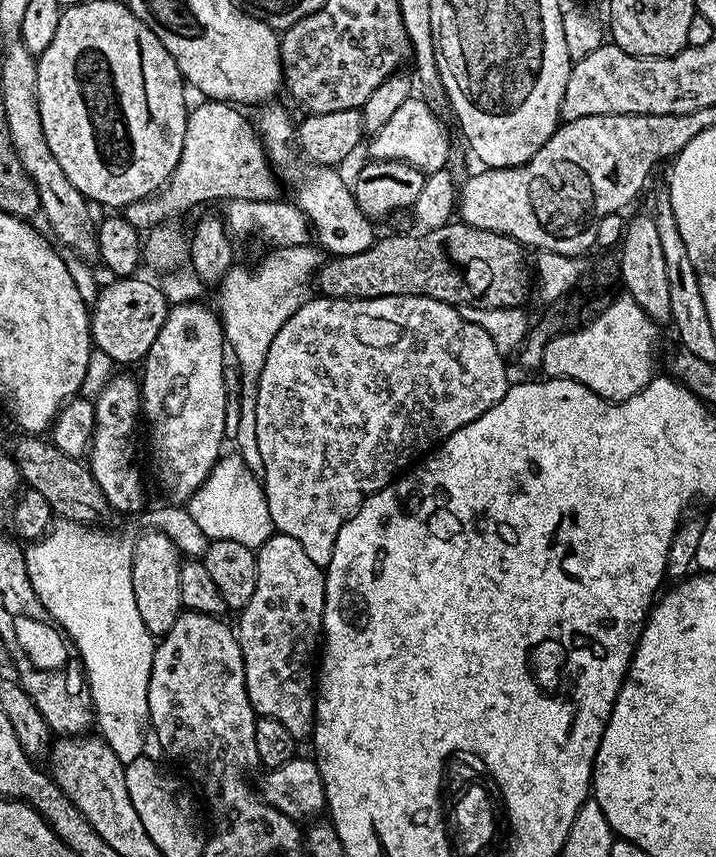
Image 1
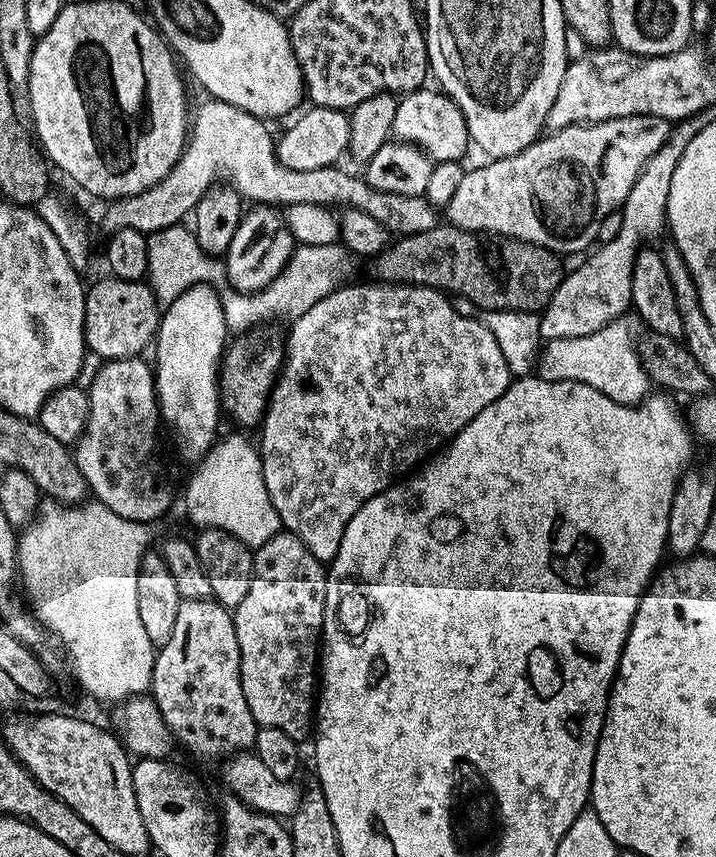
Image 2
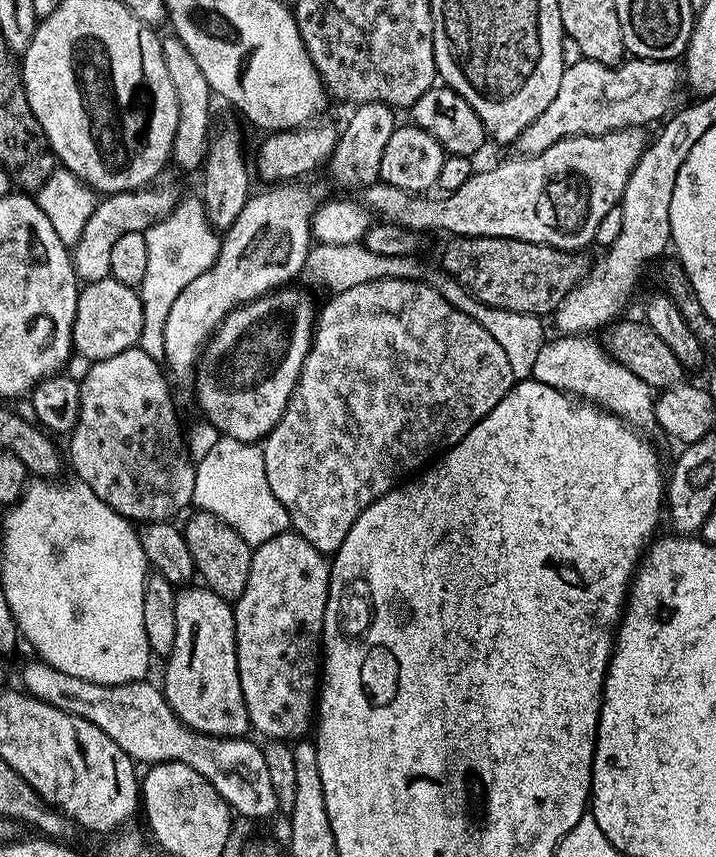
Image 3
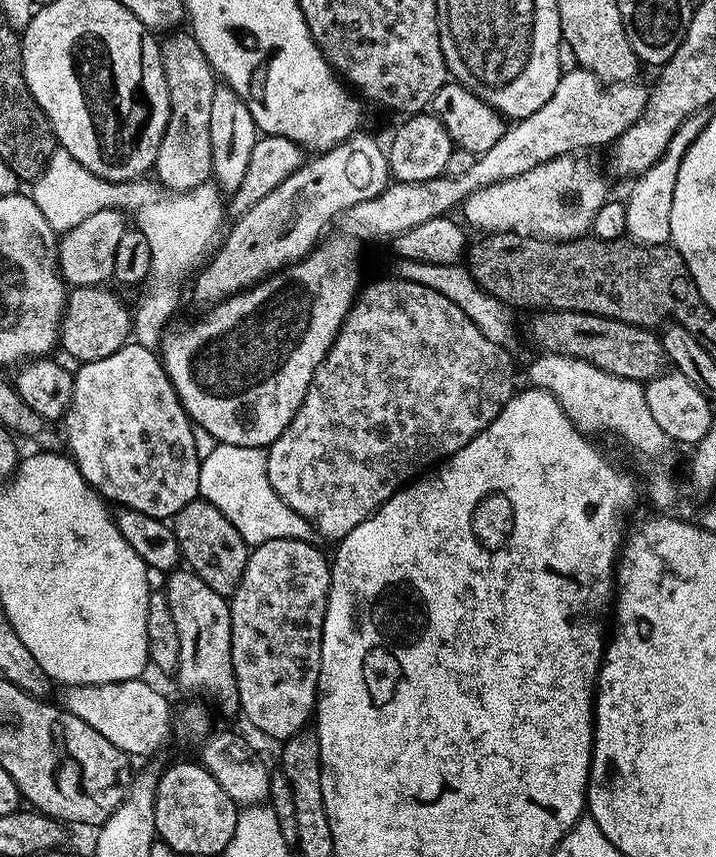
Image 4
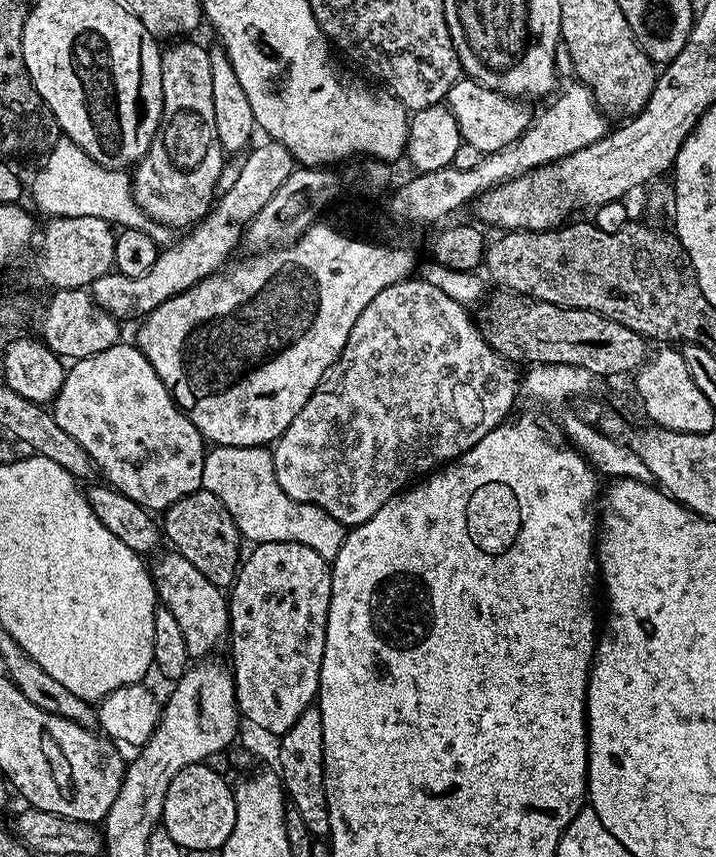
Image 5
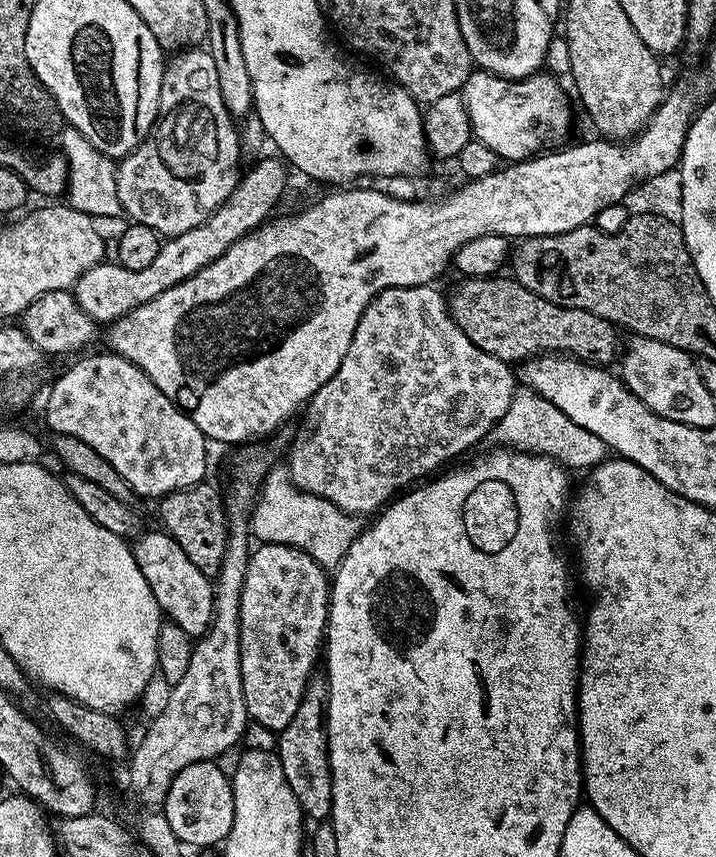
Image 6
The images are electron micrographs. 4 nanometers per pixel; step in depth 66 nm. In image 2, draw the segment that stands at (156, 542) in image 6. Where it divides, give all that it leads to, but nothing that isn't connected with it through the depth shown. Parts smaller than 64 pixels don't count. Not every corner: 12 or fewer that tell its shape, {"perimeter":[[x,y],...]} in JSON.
{"perimeter":[[181,600],[150,695],[173,741],[223,762],[255,745],[236,621]]}

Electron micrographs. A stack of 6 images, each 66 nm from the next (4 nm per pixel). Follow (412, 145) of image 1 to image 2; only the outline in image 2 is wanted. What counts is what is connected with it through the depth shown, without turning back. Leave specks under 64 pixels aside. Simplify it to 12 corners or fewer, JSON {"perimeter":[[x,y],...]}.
{"perimeter":[[425,86],[399,97],[392,136],[433,162],[465,159],[462,110]]}

